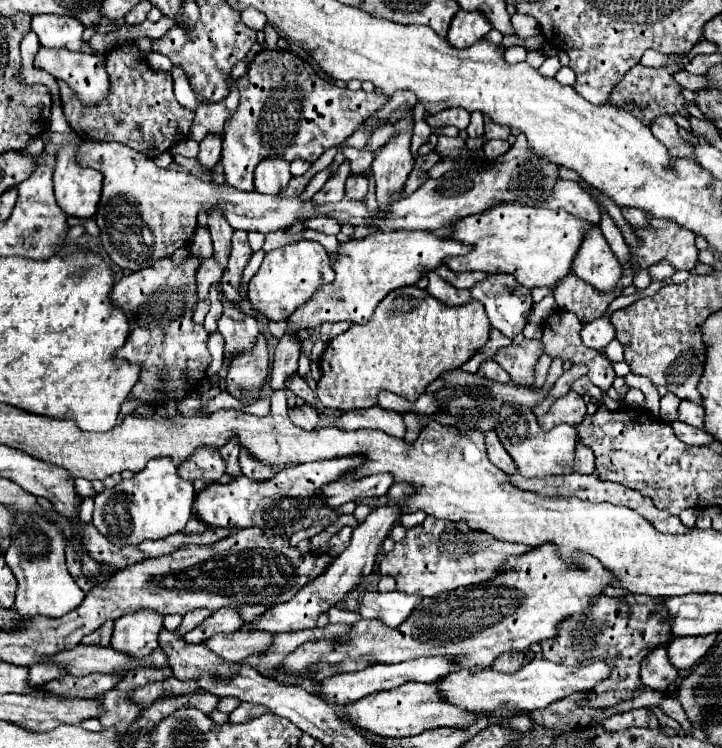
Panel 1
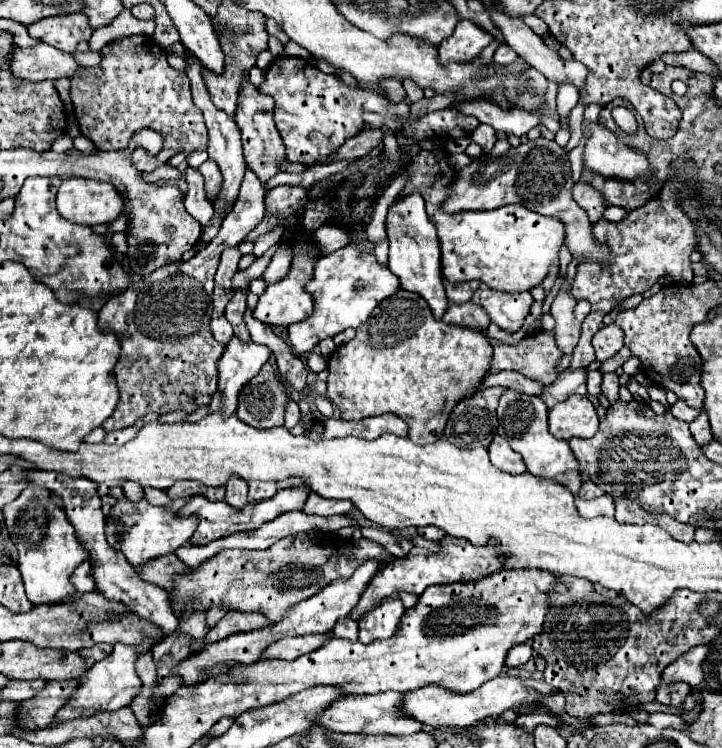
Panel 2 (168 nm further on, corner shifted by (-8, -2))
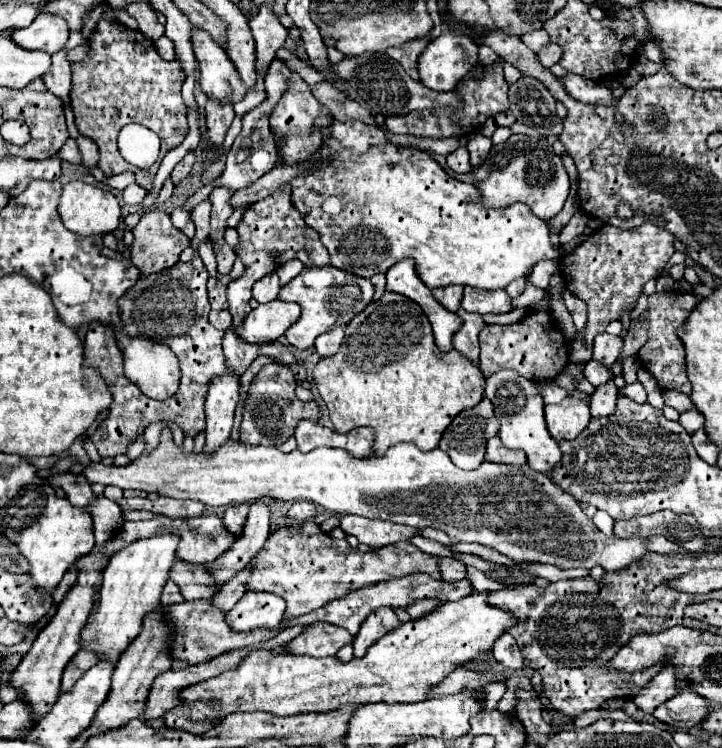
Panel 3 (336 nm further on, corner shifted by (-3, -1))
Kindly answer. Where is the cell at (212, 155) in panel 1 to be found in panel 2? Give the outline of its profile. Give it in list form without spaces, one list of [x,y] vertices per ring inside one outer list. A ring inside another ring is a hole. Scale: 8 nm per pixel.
[[[206,160],[202,166],[200,166],[200,172],[204,176],[204,190],[206,190],[206,198],[214,204],[220,196],[220,188],[222,188],[222,174],[220,174],[220,168],[216,166],[216,162],[212,160]]]

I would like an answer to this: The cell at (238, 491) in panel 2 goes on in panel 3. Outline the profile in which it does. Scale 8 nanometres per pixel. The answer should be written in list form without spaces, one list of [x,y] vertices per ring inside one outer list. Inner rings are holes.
[[[229,505],[229,507],[225,509],[223,525],[225,525],[233,535],[239,535],[239,531],[243,529],[243,523],[245,523],[245,517],[247,517],[247,509],[249,509],[249,505]]]

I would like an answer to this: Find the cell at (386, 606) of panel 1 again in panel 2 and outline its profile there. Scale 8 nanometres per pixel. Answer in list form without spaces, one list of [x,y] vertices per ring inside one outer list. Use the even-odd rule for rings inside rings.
[[[386,598],[380,606],[376,606],[360,620],[360,642],[370,644],[374,640],[390,638],[396,632],[402,614],[402,602],[398,598]]]

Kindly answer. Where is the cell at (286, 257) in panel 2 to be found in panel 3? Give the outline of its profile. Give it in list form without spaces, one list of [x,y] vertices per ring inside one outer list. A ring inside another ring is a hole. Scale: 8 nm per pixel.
[[[269,273],[265,277],[261,277],[255,285],[253,285],[253,297],[259,301],[259,303],[265,303],[265,301],[271,301],[279,295],[279,289],[281,289],[281,283],[279,283],[279,277],[277,273]]]

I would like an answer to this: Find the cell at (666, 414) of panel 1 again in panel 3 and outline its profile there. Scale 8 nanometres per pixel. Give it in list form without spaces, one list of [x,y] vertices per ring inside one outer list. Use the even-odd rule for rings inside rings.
[[[693,407],[693,409],[683,411],[683,413],[679,415],[679,423],[687,429],[687,433],[695,433],[697,429],[703,427],[703,415]]]

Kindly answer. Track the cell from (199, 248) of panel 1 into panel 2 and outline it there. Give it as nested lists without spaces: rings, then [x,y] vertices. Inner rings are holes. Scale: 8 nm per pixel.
[[[186,168],[182,172],[182,178],[188,182],[188,192],[184,196],[184,206],[188,210],[188,214],[192,218],[196,218],[200,222],[200,226],[208,226],[214,214],[214,206],[204,198],[204,178],[200,174],[200,170],[194,168]]]

